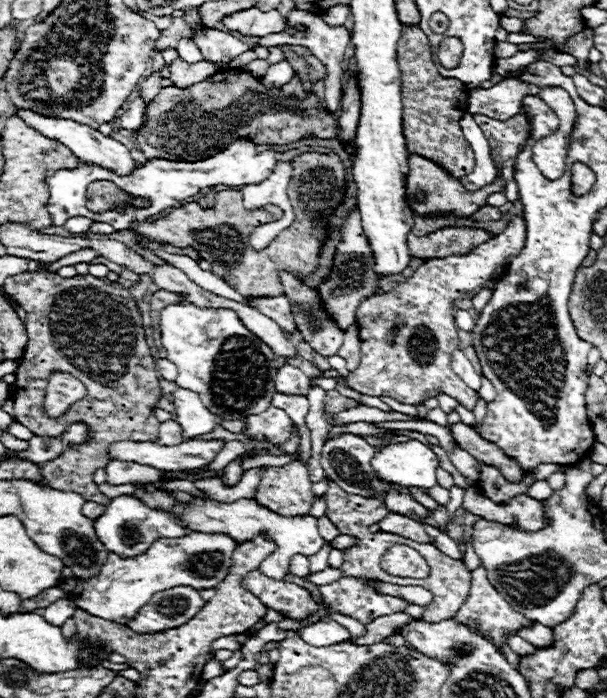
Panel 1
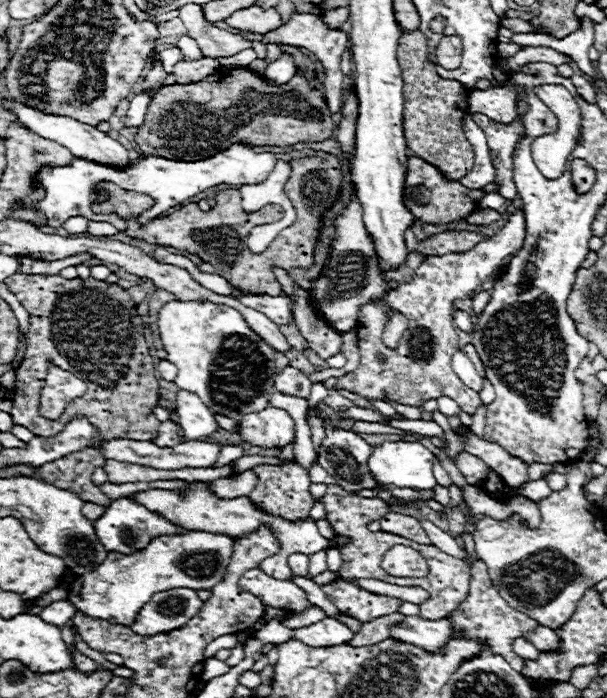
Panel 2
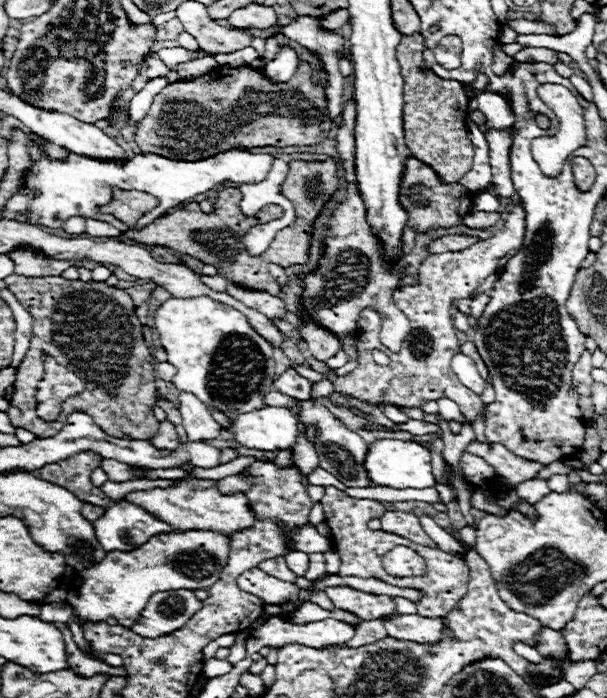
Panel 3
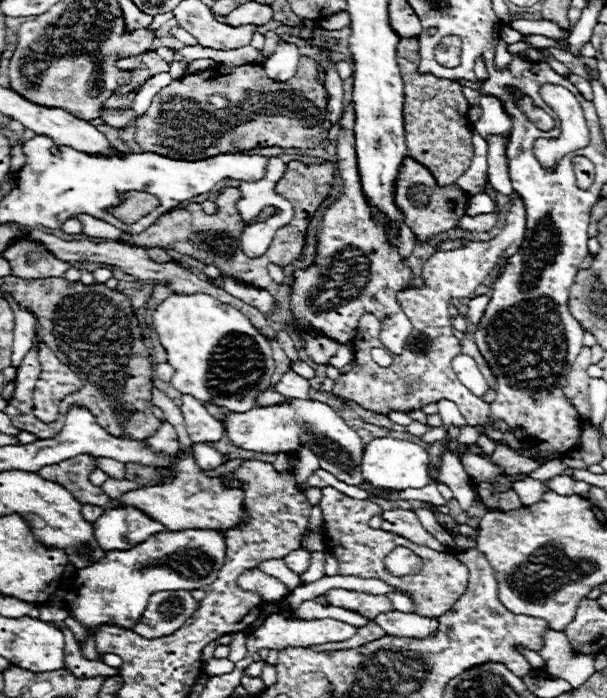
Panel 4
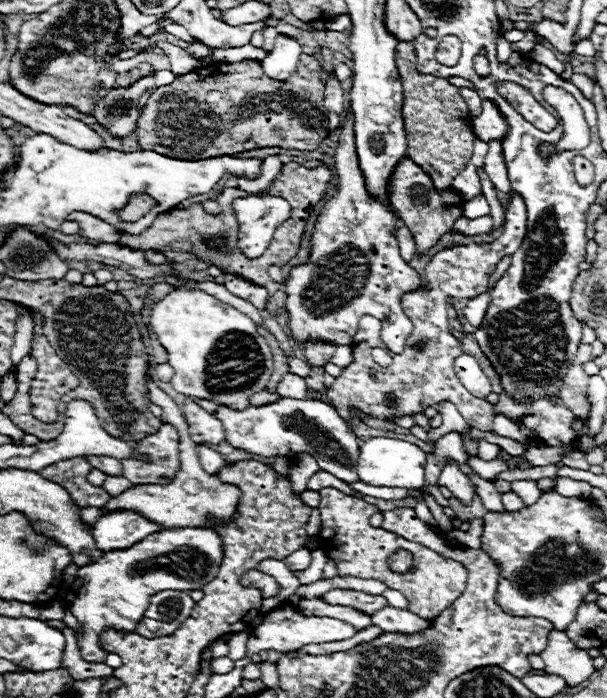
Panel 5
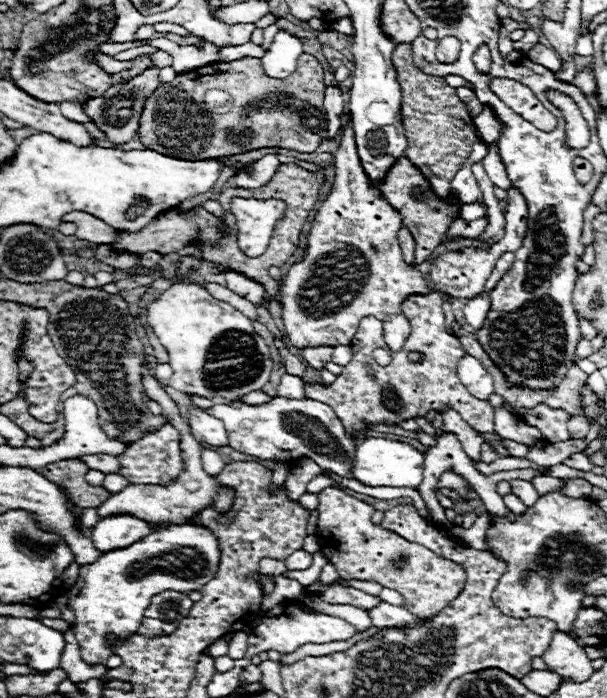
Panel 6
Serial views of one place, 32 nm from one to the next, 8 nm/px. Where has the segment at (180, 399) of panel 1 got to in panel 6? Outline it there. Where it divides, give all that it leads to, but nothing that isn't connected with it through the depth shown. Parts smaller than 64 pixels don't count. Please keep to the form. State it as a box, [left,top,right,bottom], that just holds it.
[190,408,228,446]

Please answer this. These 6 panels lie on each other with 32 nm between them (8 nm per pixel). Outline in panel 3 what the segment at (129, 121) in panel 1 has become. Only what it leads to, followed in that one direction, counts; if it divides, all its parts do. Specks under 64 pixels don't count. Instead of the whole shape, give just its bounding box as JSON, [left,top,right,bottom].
[130,76,168,124]

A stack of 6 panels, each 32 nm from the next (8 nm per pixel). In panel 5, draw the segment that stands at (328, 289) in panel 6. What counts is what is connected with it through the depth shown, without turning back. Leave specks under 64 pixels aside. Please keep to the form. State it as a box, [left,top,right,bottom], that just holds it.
[286,110,424,350]

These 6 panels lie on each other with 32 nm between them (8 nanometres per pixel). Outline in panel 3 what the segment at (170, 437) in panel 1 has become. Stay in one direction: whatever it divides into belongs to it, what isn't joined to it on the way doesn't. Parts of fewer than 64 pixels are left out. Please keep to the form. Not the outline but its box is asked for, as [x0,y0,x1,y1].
[152,422,180,450]

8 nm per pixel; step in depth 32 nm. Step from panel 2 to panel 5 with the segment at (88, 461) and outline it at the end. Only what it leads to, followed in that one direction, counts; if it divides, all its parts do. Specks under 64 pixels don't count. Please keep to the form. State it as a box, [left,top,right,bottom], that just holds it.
[40,458,110,506]

